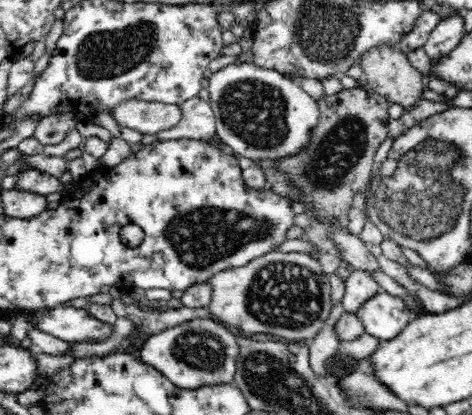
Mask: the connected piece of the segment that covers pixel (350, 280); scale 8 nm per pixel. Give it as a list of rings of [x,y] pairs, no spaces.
[[[354,270],[345,280],[345,284],[346,293],[341,304],[345,312],[351,314],[356,314],[362,303],[381,292],[379,283],[367,271]]]

